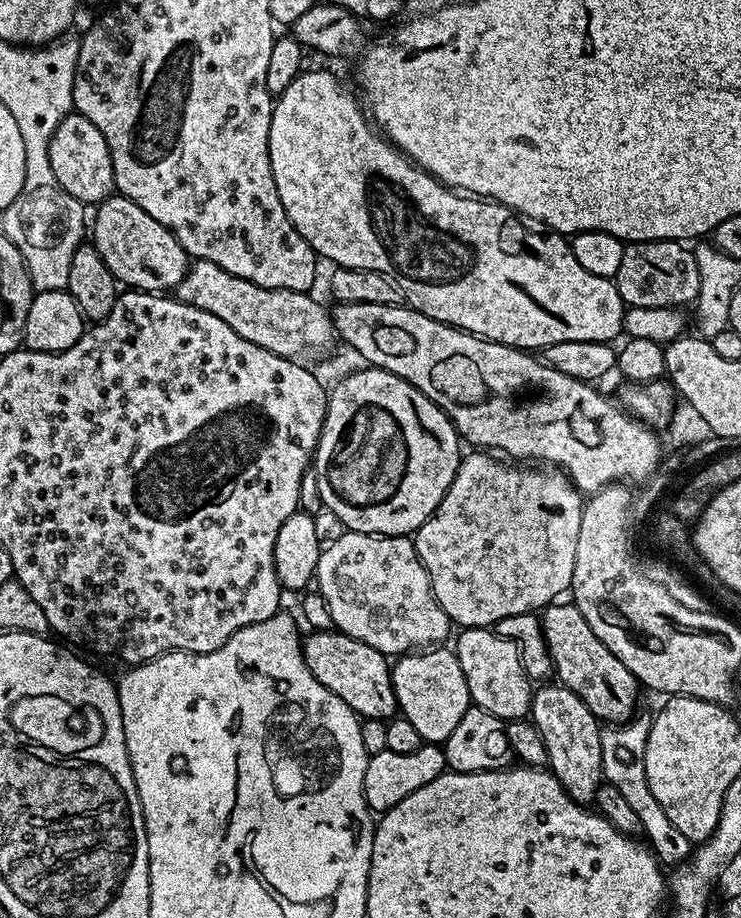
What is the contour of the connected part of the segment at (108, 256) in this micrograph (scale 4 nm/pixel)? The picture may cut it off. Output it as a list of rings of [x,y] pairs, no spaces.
[[[119,194],[109,196],[95,212],[96,217],[90,220],[91,247],[98,250],[102,262],[106,262],[121,285],[142,292],[168,294],[182,282],[190,267],[190,257],[162,222],[150,218],[142,206]]]

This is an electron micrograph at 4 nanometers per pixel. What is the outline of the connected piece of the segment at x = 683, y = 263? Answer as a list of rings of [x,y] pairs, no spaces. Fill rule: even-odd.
[[[642,240],[625,247],[614,278],[618,294],[627,307],[658,306],[683,309],[699,294],[698,267],[691,247],[678,240]]]

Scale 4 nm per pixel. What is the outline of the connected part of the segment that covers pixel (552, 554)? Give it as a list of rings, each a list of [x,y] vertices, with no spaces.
[[[472,450],[461,459],[458,470],[454,474],[454,482],[450,482],[450,490],[442,498],[438,510],[423,526],[414,533],[416,556],[422,562],[426,574],[430,578],[430,586],[434,590],[434,598],[442,610],[446,610],[449,621],[458,624],[461,629],[486,628],[491,629],[502,618],[510,618],[514,614],[536,614],[548,607],[549,604],[559,601],[560,596],[569,591],[574,578],[574,553],[578,547],[578,526],[582,526],[582,510],[585,501],[581,493],[573,486],[572,481],[559,470],[549,470],[544,466],[521,466],[516,462],[505,462],[495,455],[484,450]]]

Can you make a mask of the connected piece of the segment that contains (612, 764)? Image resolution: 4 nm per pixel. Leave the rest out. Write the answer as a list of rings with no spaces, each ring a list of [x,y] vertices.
[[[637,715],[635,718],[623,722],[617,722],[605,727],[600,733],[602,738],[602,770],[604,780],[614,786],[614,790],[622,793],[626,803],[638,814],[640,832],[646,837],[647,843],[656,853],[661,865],[668,866],[668,856],[672,852],[672,832],[678,831],[678,826],[666,818],[666,810],[658,806],[658,798],[650,794],[650,782],[646,782],[646,738],[648,737],[648,726],[650,720],[646,715]]]

